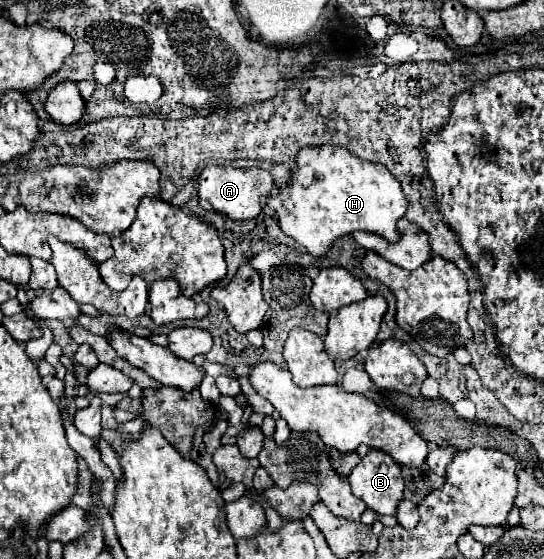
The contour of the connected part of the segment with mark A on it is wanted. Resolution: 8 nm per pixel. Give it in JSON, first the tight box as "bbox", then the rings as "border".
{"bbox":[197,167,275,221],"border":[[[205,167],[197,181],[197,193],[199,193],[199,205],[207,211],[223,213],[237,221],[249,221],[255,219],[261,213],[259,199],[263,195],[269,195],[275,187],[271,173],[263,169],[237,169],[237,167]]]}

